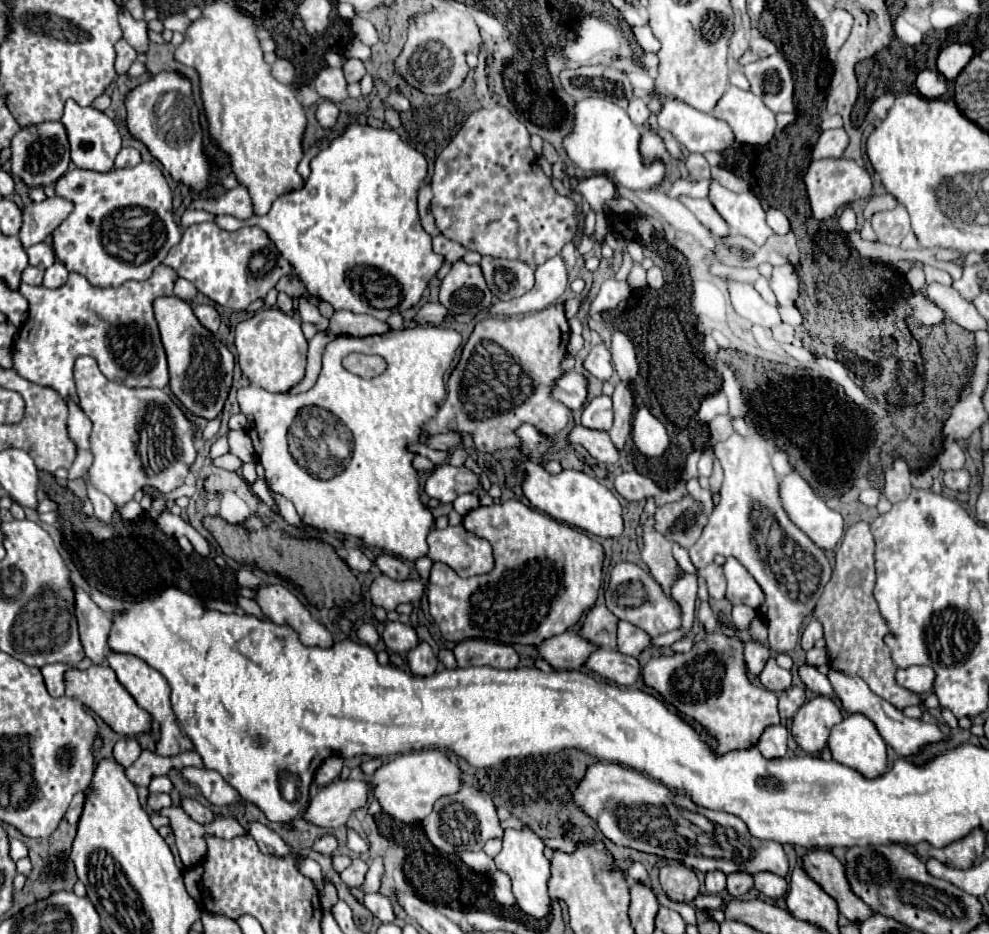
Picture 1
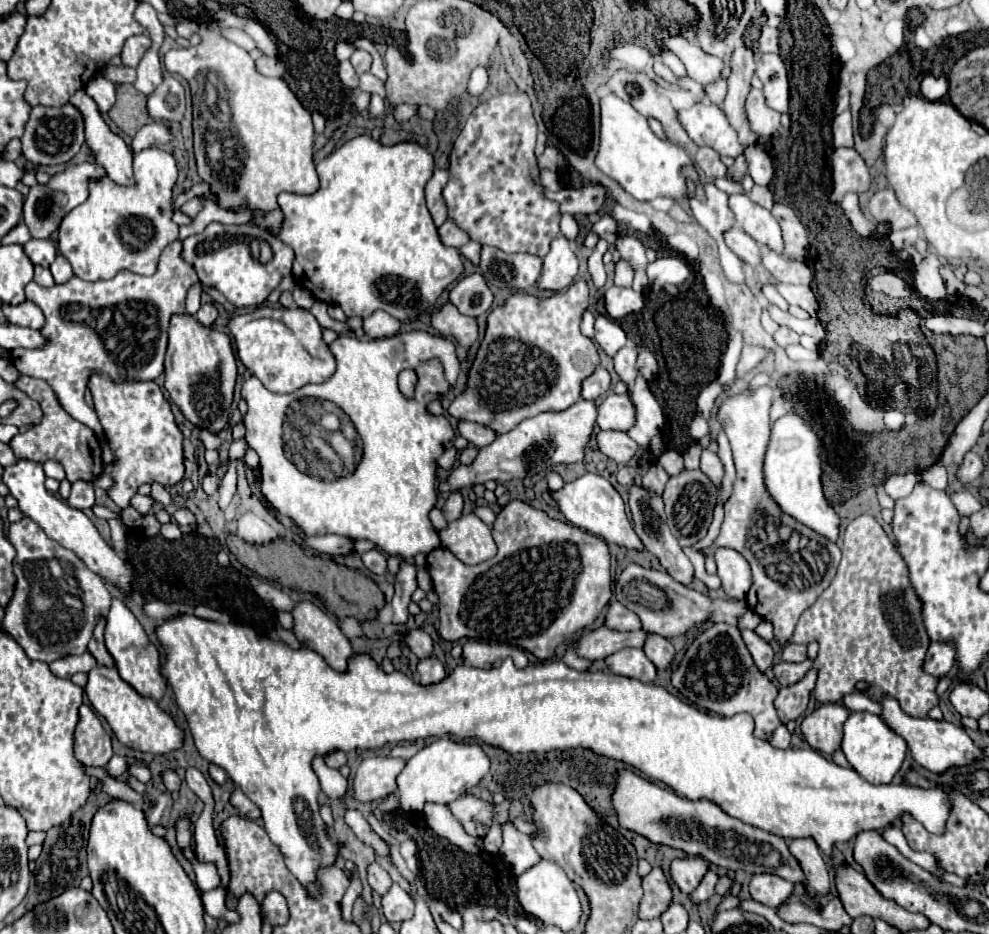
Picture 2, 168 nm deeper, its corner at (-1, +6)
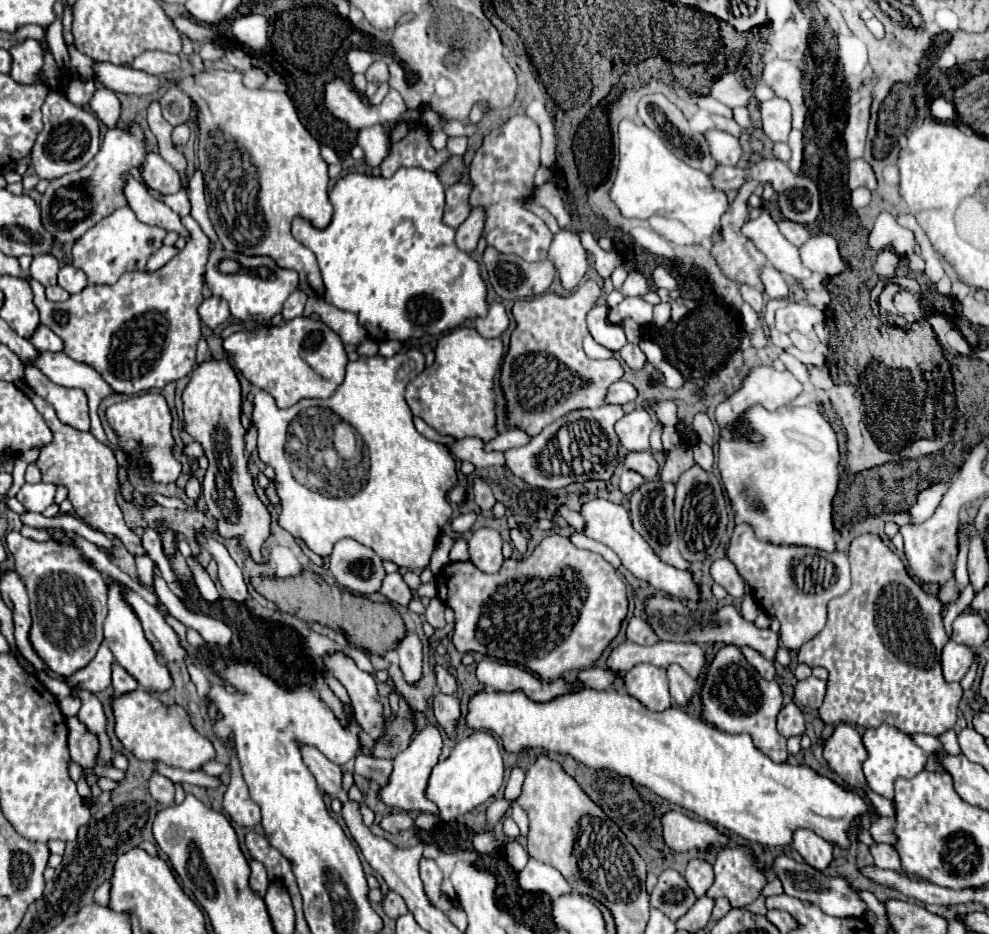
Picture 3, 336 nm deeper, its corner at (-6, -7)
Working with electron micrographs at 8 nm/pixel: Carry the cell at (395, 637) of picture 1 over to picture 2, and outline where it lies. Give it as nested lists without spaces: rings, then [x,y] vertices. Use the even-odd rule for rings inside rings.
[[[414,629],[404,637],[406,645],[410,647],[410,651],[414,655],[418,655],[418,659],[426,659],[434,655],[434,647],[432,647],[432,639],[428,633],[424,633],[422,629]]]

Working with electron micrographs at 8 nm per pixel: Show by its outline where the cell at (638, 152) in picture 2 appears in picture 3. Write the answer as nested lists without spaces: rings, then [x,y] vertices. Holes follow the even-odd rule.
[[[627,118],[619,122],[619,166],[609,196],[627,218],[659,214],[683,222],[695,232],[695,242],[705,242],[717,234],[719,218],[729,204],[725,192],[715,190],[705,172],[687,166],[645,124]]]

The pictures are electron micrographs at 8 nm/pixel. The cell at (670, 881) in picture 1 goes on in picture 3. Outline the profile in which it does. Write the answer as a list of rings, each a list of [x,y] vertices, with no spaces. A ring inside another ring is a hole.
[[[695,858],[687,864],[685,870],[685,880],[691,886],[691,890],[695,892],[695,896],[705,896],[705,892],[711,888],[713,884],[713,868],[707,860],[703,858]]]

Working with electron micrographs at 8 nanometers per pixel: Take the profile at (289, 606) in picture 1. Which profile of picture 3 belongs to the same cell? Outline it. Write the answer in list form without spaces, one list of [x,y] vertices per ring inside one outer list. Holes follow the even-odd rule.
[[[333,652],[321,656],[323,666],[331,672],[347,690],[355,716],[361,728],[371,736],[379,738],[383,732],[383,706],[379,704],[375,678],[369,672],[357,668],[357,664],[343,652]]]

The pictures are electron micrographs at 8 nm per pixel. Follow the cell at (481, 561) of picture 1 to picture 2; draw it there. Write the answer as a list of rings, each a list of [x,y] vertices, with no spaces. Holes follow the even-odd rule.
[[[472,513],[462,515],[438,535],[442,547],[450,549],[466,565],[478,565],[496,555],[496,543],[490,527]]]

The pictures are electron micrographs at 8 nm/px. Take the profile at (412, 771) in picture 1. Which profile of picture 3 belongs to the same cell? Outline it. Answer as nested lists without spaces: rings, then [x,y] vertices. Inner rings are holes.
[[[473,732],[469,738],[455,744],[447,760],[435,764],[425,788],[425,796],[437,804],[441,820],[455,822],[459,816],[495,796],[503,784],[503,776],[505,766],[497,740],[489,732]]]

